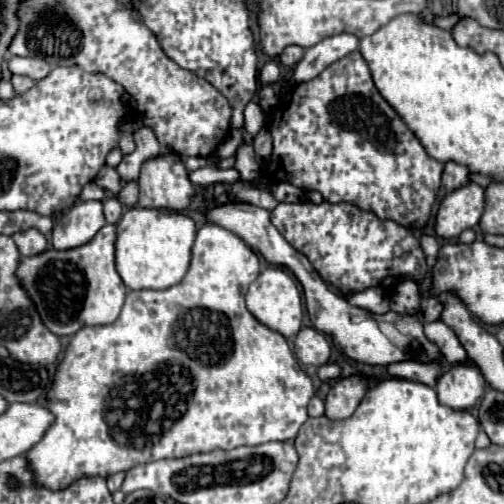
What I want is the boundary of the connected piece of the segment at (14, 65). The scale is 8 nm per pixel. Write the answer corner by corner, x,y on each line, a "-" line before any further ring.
13,57
9,61
9,71
39,81
51,73
51,65
47,65
47,61
39,61
39,57

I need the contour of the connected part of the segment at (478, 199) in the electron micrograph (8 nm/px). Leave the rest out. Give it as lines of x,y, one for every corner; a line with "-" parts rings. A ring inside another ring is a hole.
467,183
465,187
449,193
437,211
435,231
443,239
459,237
461,231
471,229
479,223
485,209
485,189
477,183

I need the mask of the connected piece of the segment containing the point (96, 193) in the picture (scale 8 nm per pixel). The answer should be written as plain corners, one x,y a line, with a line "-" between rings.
91,181
91,183
87,183
87,185
83,187
81,195
79,195
79,199
81,199
81,201
85,201
85,199
103,199
103,197
105,197
103,189
101,189
101,187
97,187
93,181

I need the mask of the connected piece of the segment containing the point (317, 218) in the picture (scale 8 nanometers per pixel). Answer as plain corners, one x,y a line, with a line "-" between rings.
279,203
271,213
271,223
287,243
311,261
321,279
337,287
341,293
375,287
385,275
395,275
397,279
413,277
421,283
427,271
421,245
409,229
393,221
379,221
373,213
361,211
351,203

